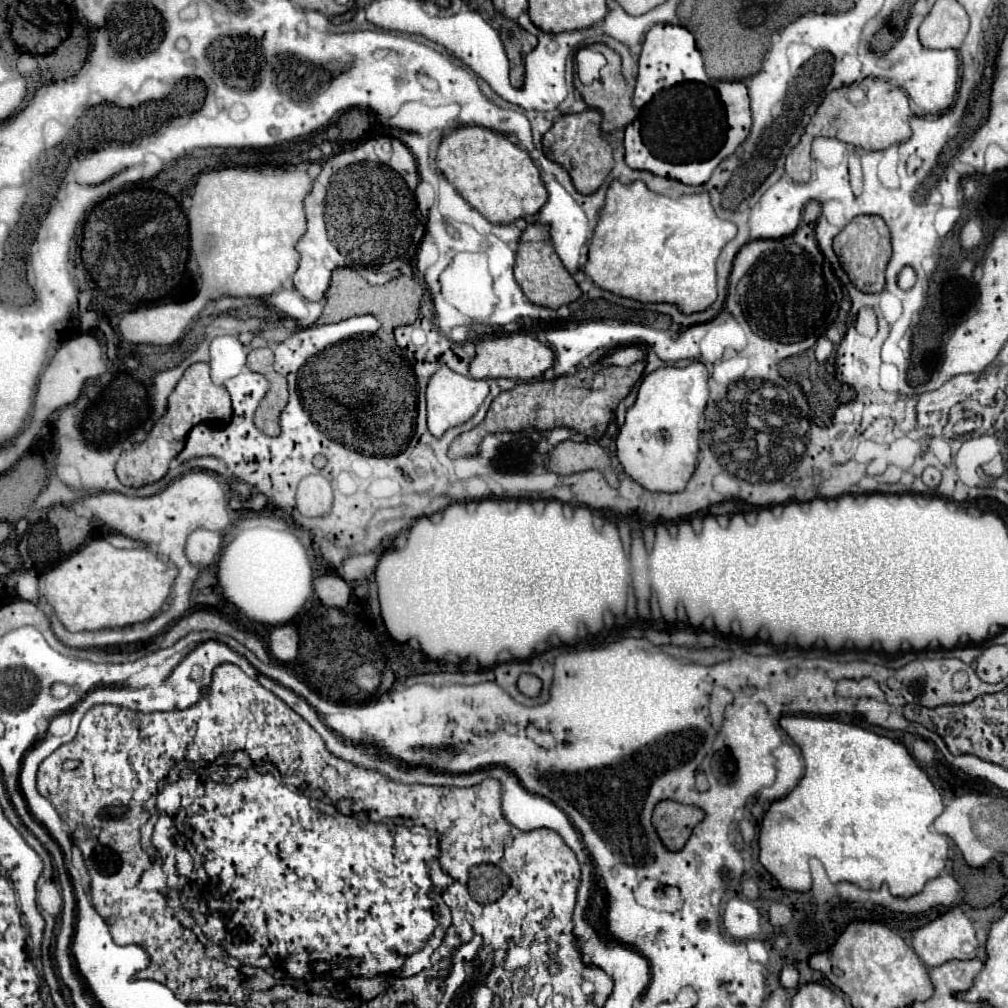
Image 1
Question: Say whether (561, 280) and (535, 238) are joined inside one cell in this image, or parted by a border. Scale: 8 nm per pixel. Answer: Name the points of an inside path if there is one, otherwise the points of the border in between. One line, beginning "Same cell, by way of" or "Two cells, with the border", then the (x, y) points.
Same cell, by way of (549, 264), (546, 241)

